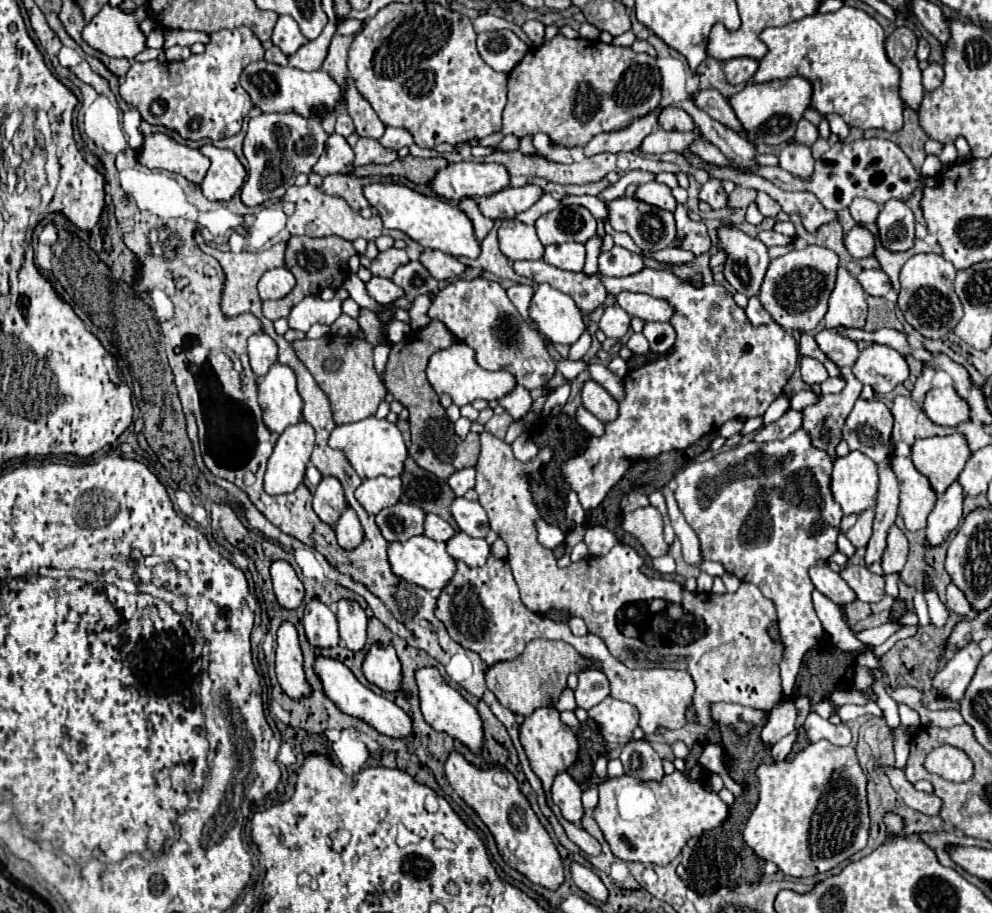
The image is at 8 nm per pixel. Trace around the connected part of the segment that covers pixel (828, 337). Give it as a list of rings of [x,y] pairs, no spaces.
[[[820,331],[814,335],[818,347],[824,351],[824,355],[834,361],[840,369],[842,367],[852,367],[854,361],[858,359],[858,347],[854,341],[850,341],[848,337],[842,337],[840,333],[836,331]]]

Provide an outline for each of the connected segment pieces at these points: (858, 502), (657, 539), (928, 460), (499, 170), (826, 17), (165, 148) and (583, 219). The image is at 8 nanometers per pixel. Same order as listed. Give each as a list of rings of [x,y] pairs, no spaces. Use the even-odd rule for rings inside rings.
[[[860,451],[836,457],[830,489],[844,515],[858,515],[864,509],[874,507],[878,495],[876,463]]]
[[[648,505],[638,511],[626,513],[622,529],[634,535],[652,559],[668,553],[668,543],[662,537],[662,515],[658,513],[656,507]]]
[[[960,433],[918,439],[912,445],[912,461],[916,469],[928,477],[936,495],[942,495],[958,479],[968,457],[970,449]]]
[[[448,163],[430,181],[430,189],[460,201],[462,197],[484,197],[508,187],[508,171],[498,163]]]
[[[840,7],[834,13],[816,13],[804,19],[798,19],[794,23],[788,23],[784,27],[772,27],[764,29],[760,33],[760,39],[768,43],[768,53],[760,59],[760,67],[752,77],[752,83],[768,83],[776,79],[788,79],[788,77],[806,77],[812,85],[812,97],[810,97],[810,109],[816,109],[818,113],[838,113],[850,127],[858,129],[886,129],[890,133],[902,129],[902,99],[898,95],[898,79],[900,71],[888,61],[886,49],[884,49],[884,29],[876,19],[872,19],[866,11],[856,7]]]
[[[152,133],[144,137],[142,149],[138,151],[138,163],[148,169],[180,173],[192,183],[202,183],[210,167],[210,161],[198,149],[182,145],[166,133]]]
[[[560,205],[536,221],[536,233],[542,245],[558,245],[566,241],[586,243],[596,233],[596,219],[578,205]]]

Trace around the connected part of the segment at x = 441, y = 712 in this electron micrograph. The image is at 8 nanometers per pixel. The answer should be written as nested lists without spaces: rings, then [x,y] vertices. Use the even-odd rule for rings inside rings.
[[[426,667],[416,671],[416,683],[420,689],[420,709],[428,725],[432,725],[436,731],[444,731],[456,741],[464,743],[474,755],[482,755],[484,749],[484,727],[478,711],[456,691],[452,689],[436,667]]]

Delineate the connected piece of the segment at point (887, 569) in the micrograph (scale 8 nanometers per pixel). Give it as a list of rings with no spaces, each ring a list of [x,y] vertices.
[[[892,527],[888,533],[888,547],[882,557],[882,569],[886,575],[898,573],[904,569],[906,561],[908,561],[908,539],[898,527]]]

